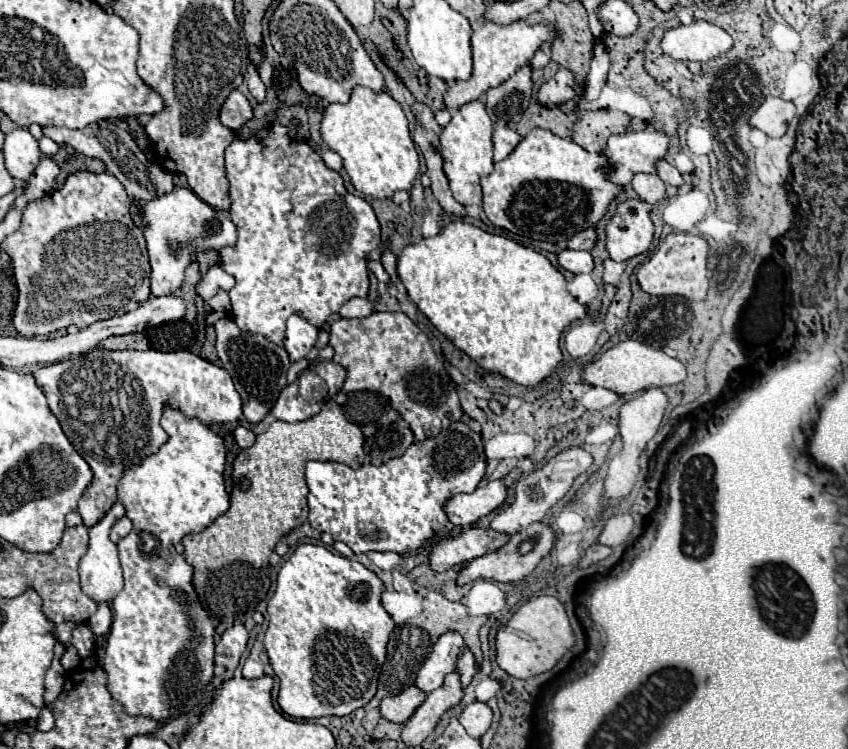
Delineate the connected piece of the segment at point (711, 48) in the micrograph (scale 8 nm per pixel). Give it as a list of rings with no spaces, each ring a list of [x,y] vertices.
[[[696,20],[690,26],[678,26],[664,34],[662,50],[674,60],[712,60],[726,54],[734,46],[732,36],[704,20]]]

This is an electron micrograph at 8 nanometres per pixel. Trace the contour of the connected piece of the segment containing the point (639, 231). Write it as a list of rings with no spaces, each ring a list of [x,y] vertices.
[[[626,200],[618,204],[614,216],[606,224],[606,248],[610,258],[624,262],[650,248],[654,224],[646,202]]]

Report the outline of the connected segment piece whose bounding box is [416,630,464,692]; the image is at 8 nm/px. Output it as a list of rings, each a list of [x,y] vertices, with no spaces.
[[[448,630],[444,632],[438,642],[434,644],[432,654],[420,668],[420,674],[416,678],[416,686],[424,692],[432,692],[442,686],[444,676],[456,670],[456,662],[460,658],[460,652],[464,648],[464,640],[458,632]]]

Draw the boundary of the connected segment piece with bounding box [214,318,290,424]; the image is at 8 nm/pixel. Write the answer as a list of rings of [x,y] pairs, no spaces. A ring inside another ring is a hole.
[[[230,318],[218,320],[214,328],[216,328],[216,352],[222,360],[224,370],[232,376],[236,392],[242,398],[244,418],[250,424],[258,424],[270,414],[282,388],[288,384],[286,372],[290,368],[290,360],[286,356],[286,350],[284,346],[270,344],[270,340],[266,340],[264,336],[242,332]]]

